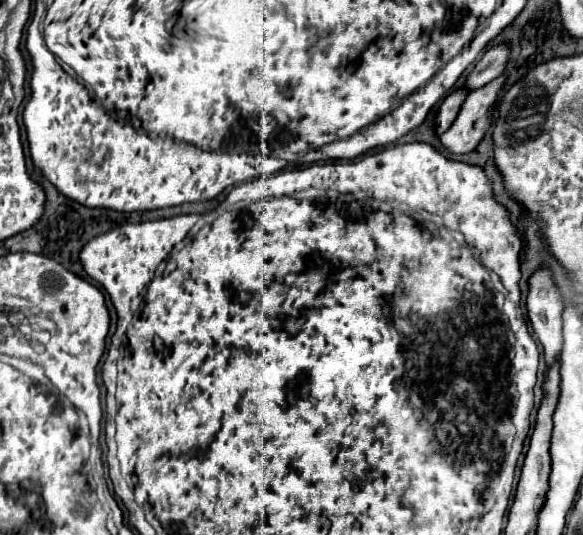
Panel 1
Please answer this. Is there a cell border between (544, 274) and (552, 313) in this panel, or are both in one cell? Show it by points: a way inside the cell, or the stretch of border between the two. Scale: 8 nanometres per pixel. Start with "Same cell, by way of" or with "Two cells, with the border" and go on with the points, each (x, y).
Same cell, by way of (552, 294)

